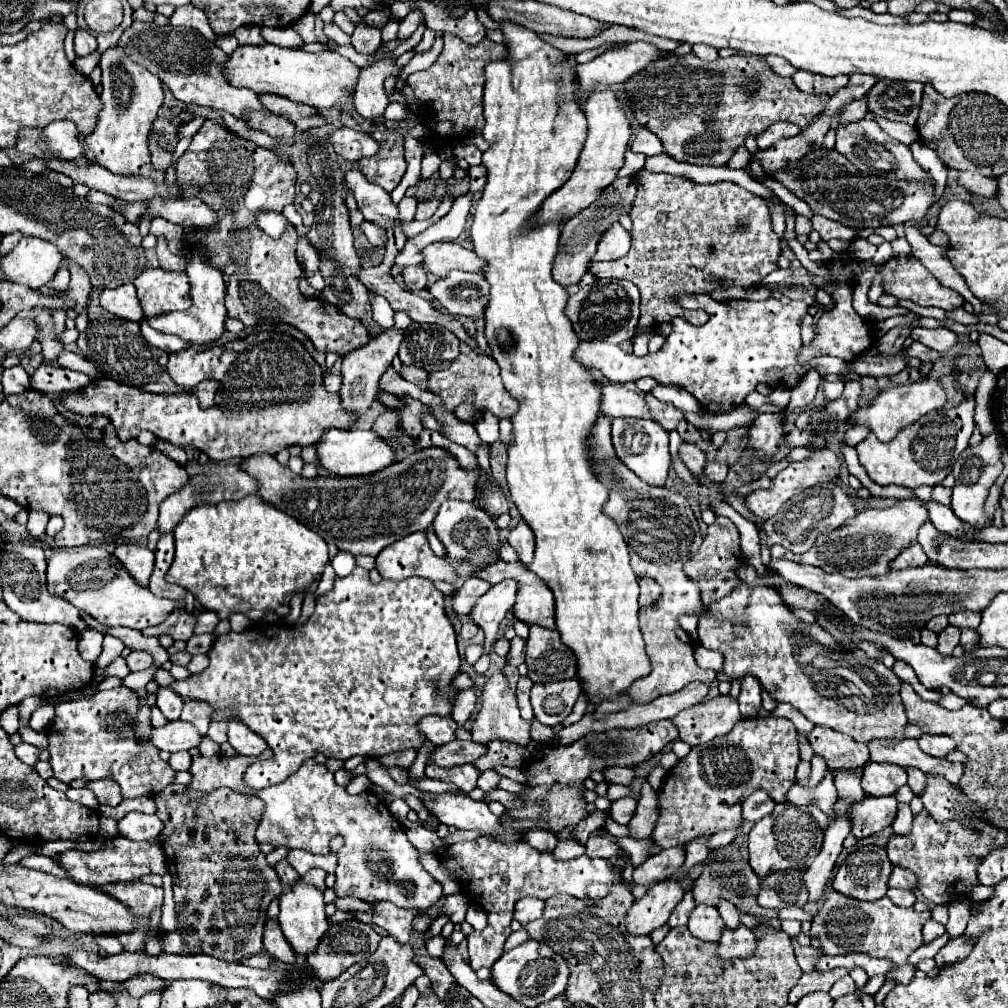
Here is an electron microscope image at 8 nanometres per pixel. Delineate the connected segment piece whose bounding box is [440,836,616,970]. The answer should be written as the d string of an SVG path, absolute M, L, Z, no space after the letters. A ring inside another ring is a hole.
M476 838L472 842L458 842L446 846L440 854L444 868L456 876L460 890L480 904L488 914L488 926L482 932L468 936L468 952L472 970L492 968L492 964L502 956L504 942L510 936L510 920L514 914L514 904L524 896L538 896L542 900L554 894L570 894L574 898L604 898L614 884L614 874L610 862L604 858L578 856L572 860L556 860L550 852L538 852L526 840L518 846L502 846L500 842L490 842L490 838Z

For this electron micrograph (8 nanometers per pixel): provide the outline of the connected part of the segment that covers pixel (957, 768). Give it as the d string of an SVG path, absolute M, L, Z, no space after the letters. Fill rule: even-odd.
M904 738L898 742L882 742L870 740L866 742L870 748L872 762L892 762L898 766L916 766L926 774L942 774L950 784L958 784L962 776L962 764L952 764L946 758L932 758L918 748L918 742L912 738Z

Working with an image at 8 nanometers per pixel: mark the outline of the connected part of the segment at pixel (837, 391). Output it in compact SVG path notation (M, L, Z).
M824 382L822 384L822 392L824 392L824 398L828 402L840 398L842 396L842 390L844 390L844 382Z

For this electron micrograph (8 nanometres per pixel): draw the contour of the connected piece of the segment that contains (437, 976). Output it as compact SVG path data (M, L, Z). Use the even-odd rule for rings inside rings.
M414 956L414 962L418 962L418 966L424 970L424 974L430 978L438 998L444 998L450 990L450 986L456 982L454 976L450 974L450 970L444 966L442 960L438 958L430 958L430 956Z

